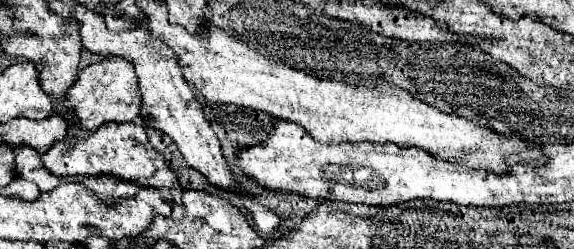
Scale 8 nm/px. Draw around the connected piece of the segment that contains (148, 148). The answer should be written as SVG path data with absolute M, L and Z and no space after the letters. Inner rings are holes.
M69 120L67 142L57 142L43 154L43 164L57 176L87 176L87 174L115 174L125 180L137 180L141 186L177 188L177 176L167 166L165 158L149 144L145 126L135 122L105 122L93 132L83 130Z

